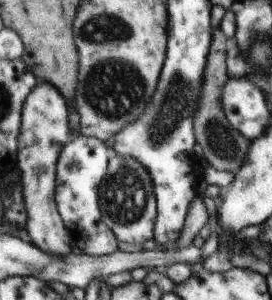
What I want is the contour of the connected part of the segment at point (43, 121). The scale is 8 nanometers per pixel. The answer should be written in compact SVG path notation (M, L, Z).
M39 80L24 104L22 120L19 169L22 171L23 192L28 208L26 230L31 242L45 252L68 255L71 253L69 243L72 240L56 201L58 162L61 151L72 140L68 100L53 84Z

